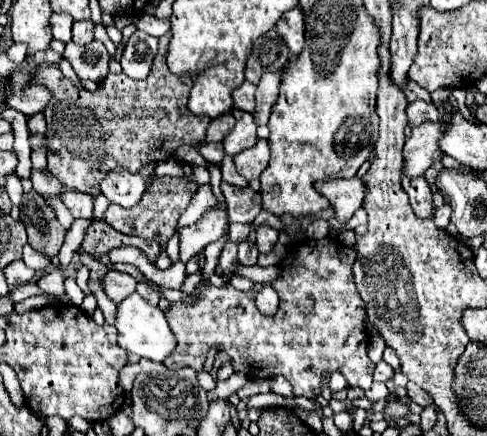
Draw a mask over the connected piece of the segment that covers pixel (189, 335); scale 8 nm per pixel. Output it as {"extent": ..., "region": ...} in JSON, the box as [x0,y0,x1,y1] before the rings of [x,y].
{"extent":[164,240,374,400],"region":[[[306,240],[292,248],[292,252],[282,260],[280,276],[276,282],[272,282],[272,288],[280,296],[280,308],[274,316],[264,316],[254,304],[254,298],[262,284],[254,284],[250,292],[234,290],[230,284],[224,286],[198,286],[196,290],[202,290],[202,298],[196,304],[184,304],[184,302],[172,302],[166,310],[166,320],[178,340],[178,346],[174,348],[172,356],[164,360],[164,364],[170,370],[178,370],[182,366],[190,366],[196,372],[204,368],[206,354],[212,346],[218,346],[224,350],[236,372],[244,372],[250,378],[272,378],[272,376],[286,376],[292,384],[294,396],[304,396],[310,400],[316,400],[320,396],[320,376],[330,374],[334,370],[340,370],[350,386],[360,386],[362,390],[368,390],[372,386],[372,372],[374,364],[370,362],[366,350],[368,350],[368,336],[364,332],[364,320],[366,320],[366,308],[364,300],[356,292],[354,284],[354,260],[358,252],[354,246],[344,246],[330,240]]]}

